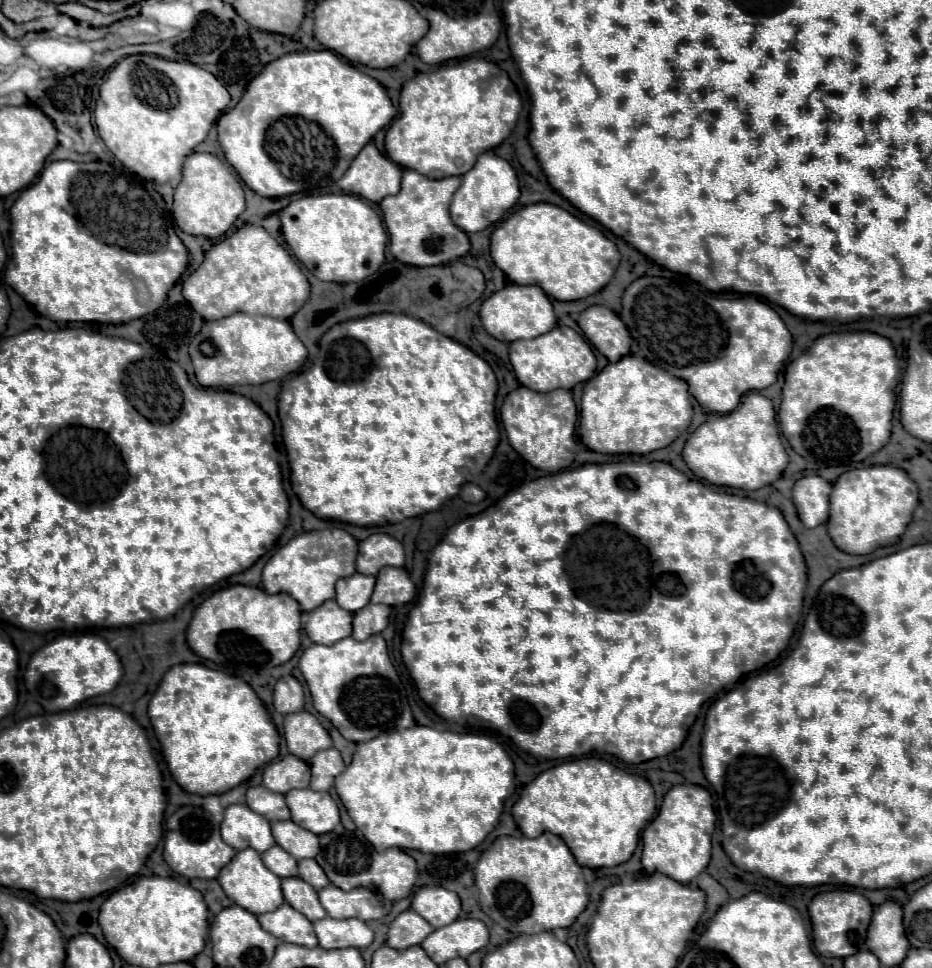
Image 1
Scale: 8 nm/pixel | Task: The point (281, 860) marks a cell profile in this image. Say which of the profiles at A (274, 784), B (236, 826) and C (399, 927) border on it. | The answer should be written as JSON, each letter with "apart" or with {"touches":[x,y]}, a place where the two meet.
{"A":"apart","B":{"touches":[268,848]},"C":"apart"}

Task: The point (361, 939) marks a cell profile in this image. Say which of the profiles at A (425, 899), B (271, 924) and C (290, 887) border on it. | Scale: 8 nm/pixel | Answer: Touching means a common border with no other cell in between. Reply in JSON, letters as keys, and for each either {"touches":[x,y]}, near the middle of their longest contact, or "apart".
{"A":"apart","B":{"touches":[315,933]},"C":{"touches":[320,918]}}

